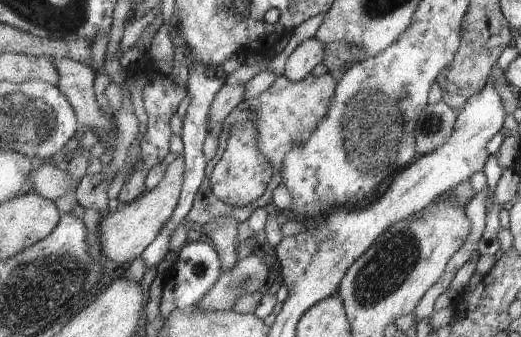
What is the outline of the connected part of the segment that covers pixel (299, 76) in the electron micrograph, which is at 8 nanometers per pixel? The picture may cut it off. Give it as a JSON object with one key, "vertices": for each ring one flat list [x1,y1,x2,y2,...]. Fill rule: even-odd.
{"vertices":[[307,39,288,58,285,76,299,82,312,73,316,65,326,59,326,47,319,39]]}

